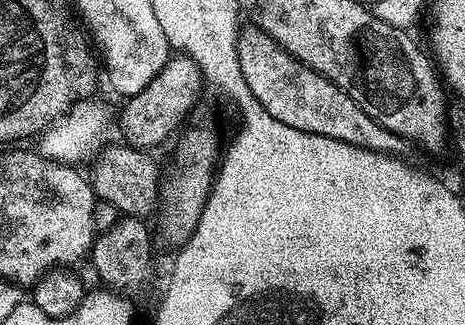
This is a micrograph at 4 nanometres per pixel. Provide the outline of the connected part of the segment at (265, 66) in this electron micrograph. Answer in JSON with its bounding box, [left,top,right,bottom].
[238,25,412,156]

